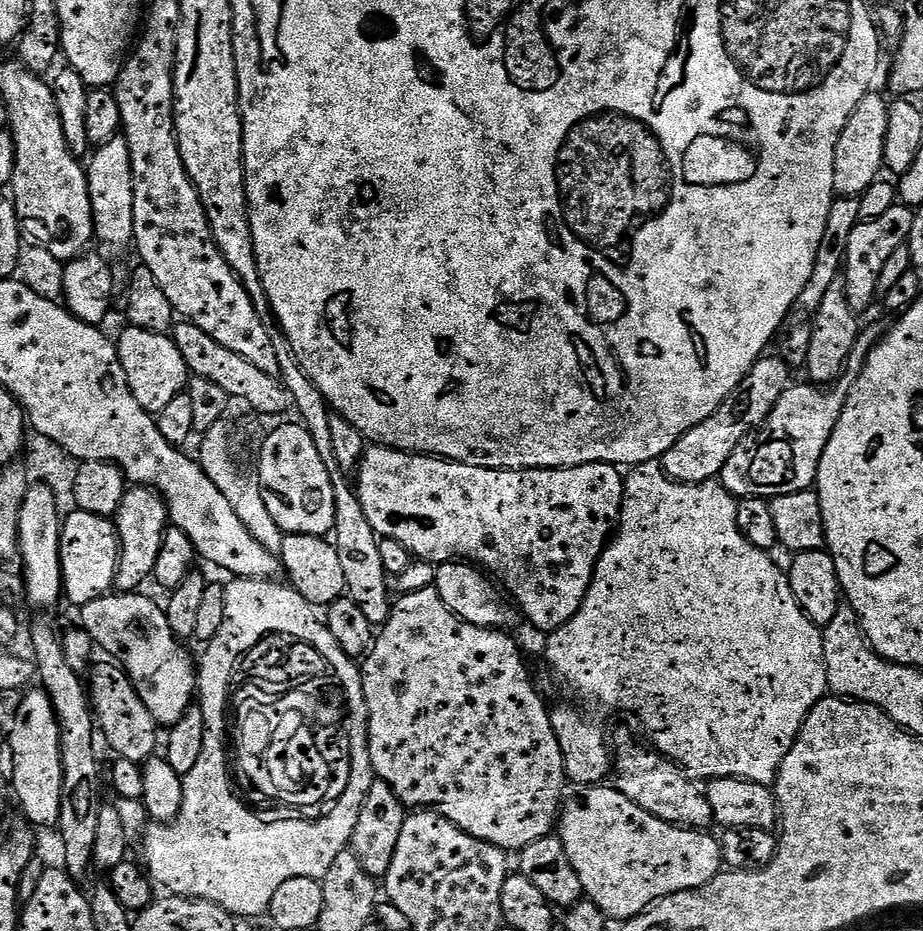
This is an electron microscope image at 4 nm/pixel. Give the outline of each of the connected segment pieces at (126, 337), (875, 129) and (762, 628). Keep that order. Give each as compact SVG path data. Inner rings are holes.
M131 326L125 327L120 340L115 341L116 352L126 370L130 390L138 398L138 406L146 411L158 414L174 402L187 389L190 373L186 358L178 350L175 339L162 332L151 332Z
M870 90L864 95L862 102L858 102L854 114L850 114L850 118L838 138L834 158L834 186L837 197L855 196L858 198L873 182L881 179L882 169L885 167L884 151L888 130L888 106L887 99L883 100L876 90Z
M659 463L638 464L632 473L624 476L624 505L620 511L620 522L604 553L598 558L590 590L574 618L558 630L547 633L548 645L544 656L552 672L580 700L600 703L604 708L621 708L633 712L648 731L651 747L660 755L668 757L673 764L680 765L686 772L705 781L718 777L734 776L759 784L775 785L786 754L794 746L804 719L810 710L828 692L826 658L824 657L823 631L798 606L794 590L790 590L788 573L771 560L765 549L754 546L742 534L738 526L738 500L731 496L719 479L707 480L701 484L683 484L671 480Z

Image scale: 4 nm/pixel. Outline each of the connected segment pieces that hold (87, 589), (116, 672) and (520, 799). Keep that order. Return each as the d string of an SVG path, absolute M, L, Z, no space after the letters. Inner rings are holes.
M79 510L63 517L60 557L64 575L64 596L75 606L94 602L113 591L120 566L120 535L115 523L107 516L86 514Z
M110 660L105 661L98 663L94 668L92 666L89 671L90 678L88 677L90 702L99 731L103 739L105 736L117 757L142 764L157 753L160 726L150 714L144 700L137 694L136 687L133 686L132 680L123 667Z
M430 587L418 590L414 594L400 596L393 603L391 615L379 629L368 655L362 660L362 704L363 707L368 707L366 743L370 750L370 762L377 777L386 781L394 790L396 797L409 809L438 811L447 820L457 824L462 831L504 849L505 853L519 852L521 848L530 846L530 842L538 842L538 838L553 835L562 811L562 801L566 796L562 750L554 734L549 705L544 705L539 690L532 685L532 680L528 677L528 664L524 661L519 646L508 636L510 635L507 631L472 625L456 616L447 608L446 603L440 600L435 587Z

